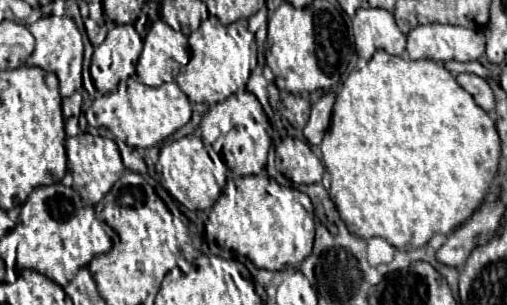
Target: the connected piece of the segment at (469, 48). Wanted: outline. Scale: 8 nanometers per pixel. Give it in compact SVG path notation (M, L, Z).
M426 24L408 34L408 54L412 60L430 58L436 62L472 62L484 54L484 32L464 26Z

